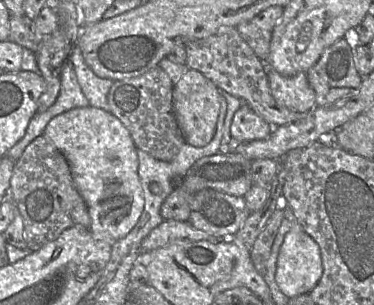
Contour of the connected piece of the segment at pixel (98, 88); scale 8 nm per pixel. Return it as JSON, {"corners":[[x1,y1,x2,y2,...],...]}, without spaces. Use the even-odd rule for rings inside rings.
{"corners":[[75,44,69,61,72,62,82,92,89,101,89,106,110,112,108,93,114,80,101,78,86,64,79,44]]}

